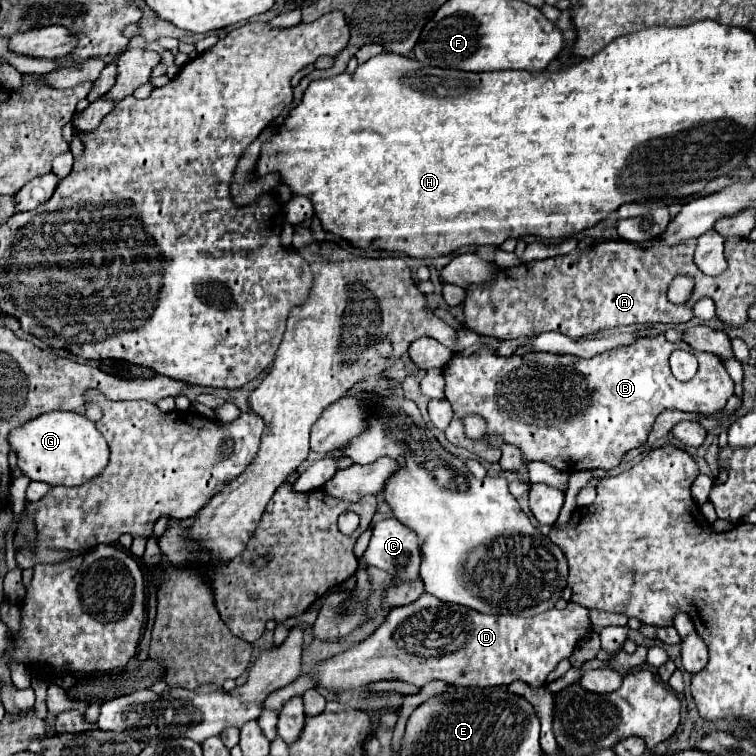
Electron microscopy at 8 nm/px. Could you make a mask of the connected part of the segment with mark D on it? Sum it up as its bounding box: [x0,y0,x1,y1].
[313,593,589,689]

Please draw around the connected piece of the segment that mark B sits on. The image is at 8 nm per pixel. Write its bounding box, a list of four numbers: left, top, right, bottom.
[441,335,731,473]

